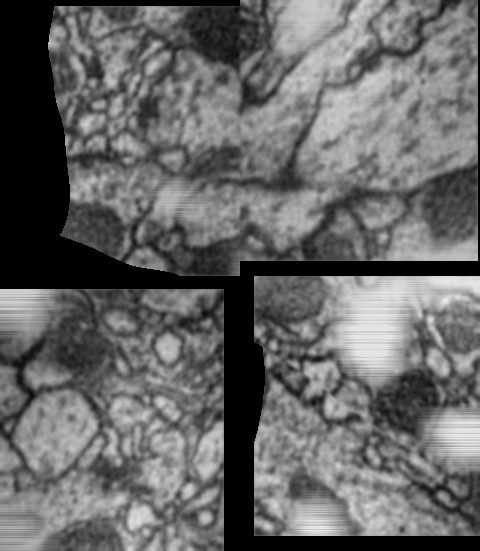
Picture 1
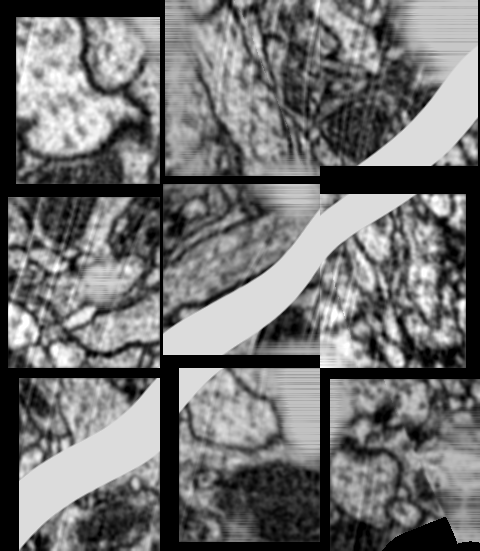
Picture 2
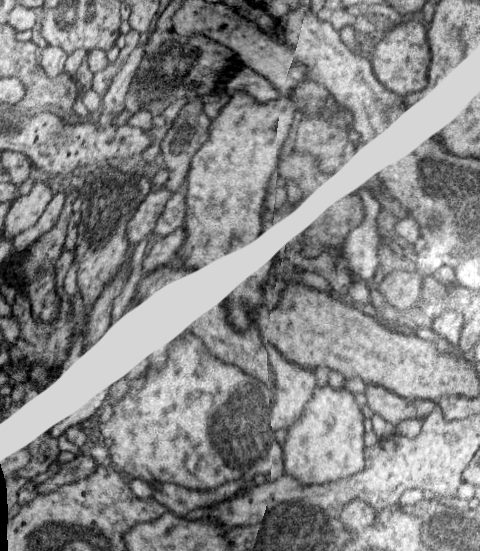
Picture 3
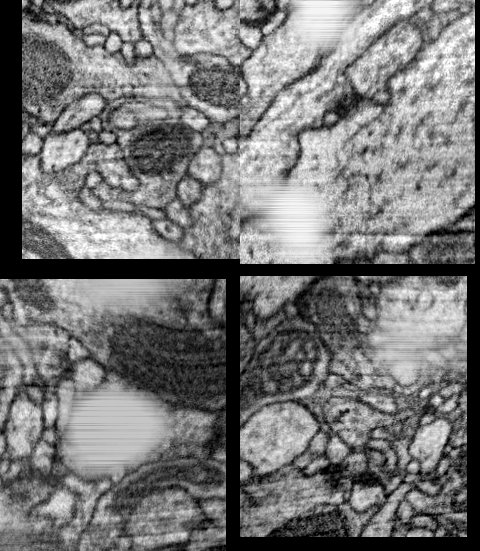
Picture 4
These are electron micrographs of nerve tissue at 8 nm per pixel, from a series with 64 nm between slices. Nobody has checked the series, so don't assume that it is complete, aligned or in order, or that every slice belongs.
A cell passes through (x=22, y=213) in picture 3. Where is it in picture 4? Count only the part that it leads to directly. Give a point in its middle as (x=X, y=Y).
(x=62, y=151)

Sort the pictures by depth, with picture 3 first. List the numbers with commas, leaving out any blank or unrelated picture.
3, 2, 1, 4

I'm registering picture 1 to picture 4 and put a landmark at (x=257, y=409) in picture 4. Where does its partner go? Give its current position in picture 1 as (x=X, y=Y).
(x=44, y=388)

